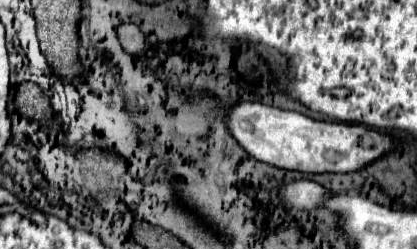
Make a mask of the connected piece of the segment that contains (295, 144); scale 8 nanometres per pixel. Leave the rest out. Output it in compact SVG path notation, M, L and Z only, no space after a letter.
M235 103L227 109L227 129L255 159L281 169L301 173L351 173L385 155L393 141L375 129L349 123L315 121L295 111L283 111L261 103Z

